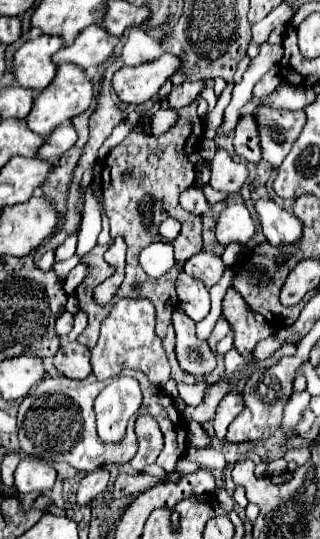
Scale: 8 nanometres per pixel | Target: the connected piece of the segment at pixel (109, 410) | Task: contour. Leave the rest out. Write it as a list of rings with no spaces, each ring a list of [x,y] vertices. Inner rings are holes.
[[[114,377],[94,401],[100,439],[104,443],[120,443],[128,419],[140,409],[140,405],[142,393],[138,381],[132,377]]]

